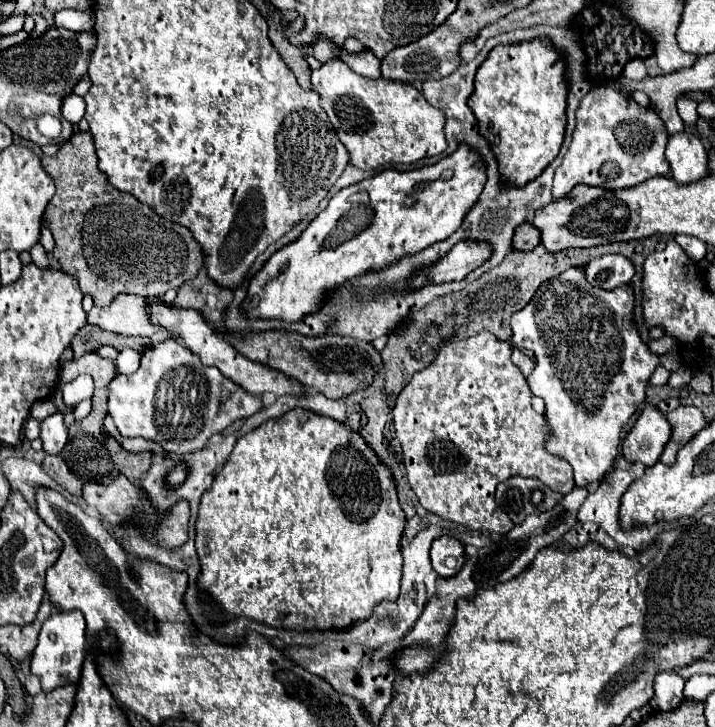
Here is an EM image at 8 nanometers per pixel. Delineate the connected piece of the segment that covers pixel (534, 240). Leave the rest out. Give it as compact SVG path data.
M523 223L521 227L515 229L515 237L513 237L513 249L517 251L529 251L533 247L539 245L539 231L529 225L529 223Z

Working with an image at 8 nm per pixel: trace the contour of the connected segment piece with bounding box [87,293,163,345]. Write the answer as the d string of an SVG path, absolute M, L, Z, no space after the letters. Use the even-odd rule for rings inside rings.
M119 295L113 299L109 307L93 307L87 313L87 323L97 325L103 331L119 333L119 335L139 335L153 339L153 345L161 343L163 329L157 329L151 325L147 313L145 313L145 301L147 297L139 295Z

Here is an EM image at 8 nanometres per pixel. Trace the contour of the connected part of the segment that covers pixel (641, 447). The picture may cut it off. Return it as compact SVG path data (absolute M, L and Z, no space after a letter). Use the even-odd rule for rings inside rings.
M647 405L623 441L623 457L647 467L655 465L671 437L671 425L657 407Z

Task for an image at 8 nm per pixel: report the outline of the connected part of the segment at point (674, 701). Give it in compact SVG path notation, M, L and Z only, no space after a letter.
M663 671L655 679L655 695L649 705L661 711L675 709L683 699L683 689L685 681L679 675L675 675L673 671Z

